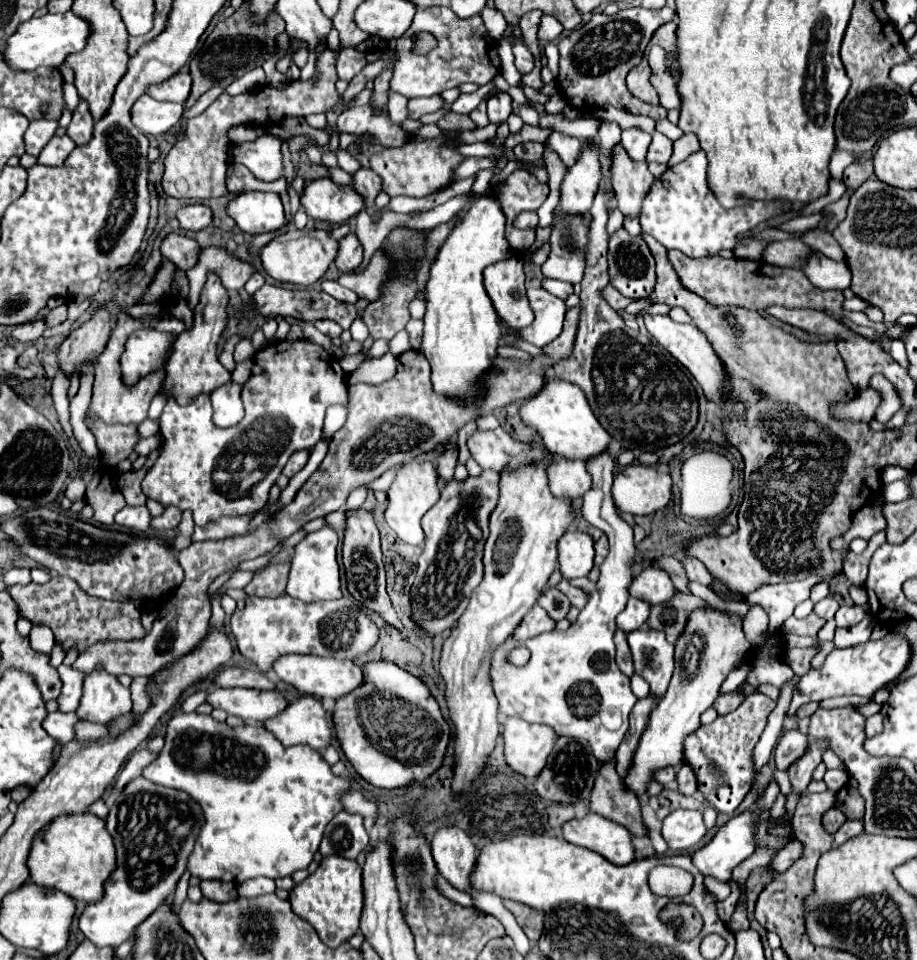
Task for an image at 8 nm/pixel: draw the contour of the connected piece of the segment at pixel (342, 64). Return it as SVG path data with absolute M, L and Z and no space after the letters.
M348 47L348 49L344 49L344 51L340 53L338 63L336 63L336 71L338 71L338 77L340 77L340 79L350 81L354 75L360 73L360 69L364 69L364 65L368 65L366 51Z

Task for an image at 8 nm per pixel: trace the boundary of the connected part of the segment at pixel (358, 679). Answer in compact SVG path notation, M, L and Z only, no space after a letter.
M280 657L280 661L276 661L276 665L272 665L274 673L288 685L296 687L300 693L304 695L312 695L312 697L342 697L346 693L350 693L352 689L356 689L362 683L362 671L356 663L348 661L348 659L334 659L334 657Z

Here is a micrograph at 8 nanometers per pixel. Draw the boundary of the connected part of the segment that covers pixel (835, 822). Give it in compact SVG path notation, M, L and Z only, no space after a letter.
M832 807L832 809L822 817L822 825L824 825L824 829L826 829L830 835L834 835L844 821L846 821L844 813L840 813L836 807Z

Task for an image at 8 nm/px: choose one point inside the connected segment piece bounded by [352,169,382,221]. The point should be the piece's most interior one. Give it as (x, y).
(366, 182)

